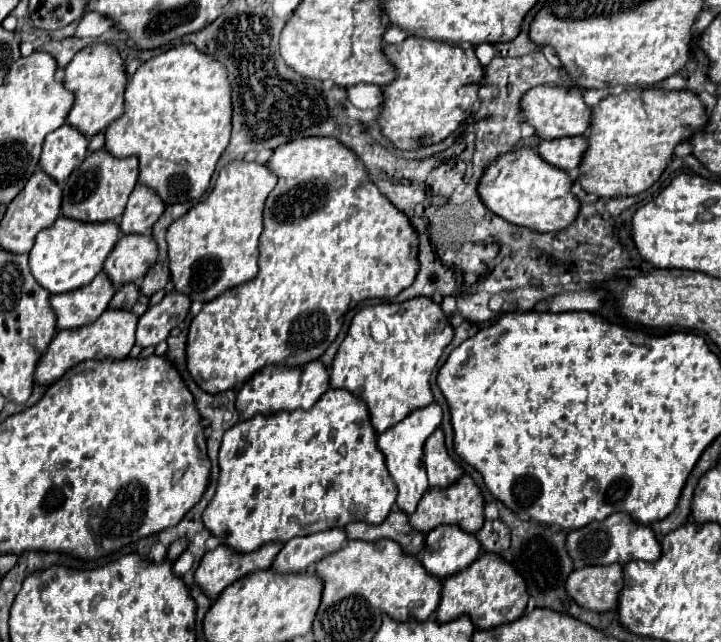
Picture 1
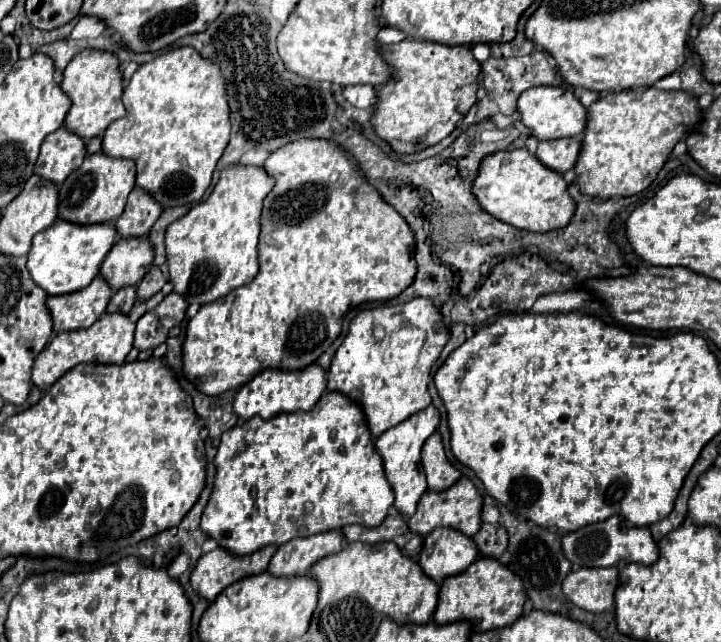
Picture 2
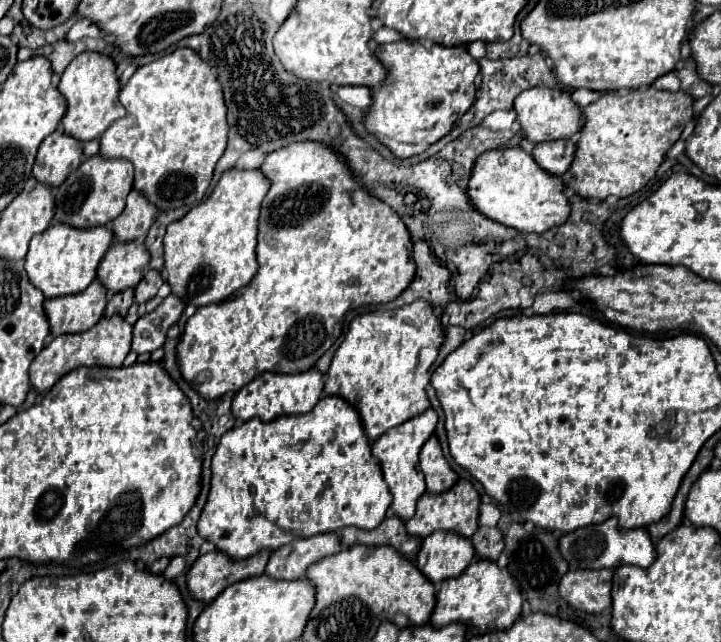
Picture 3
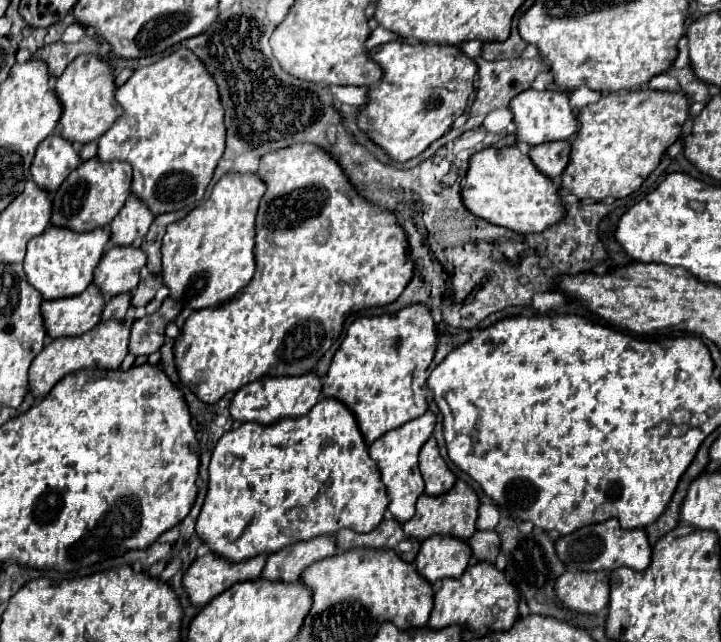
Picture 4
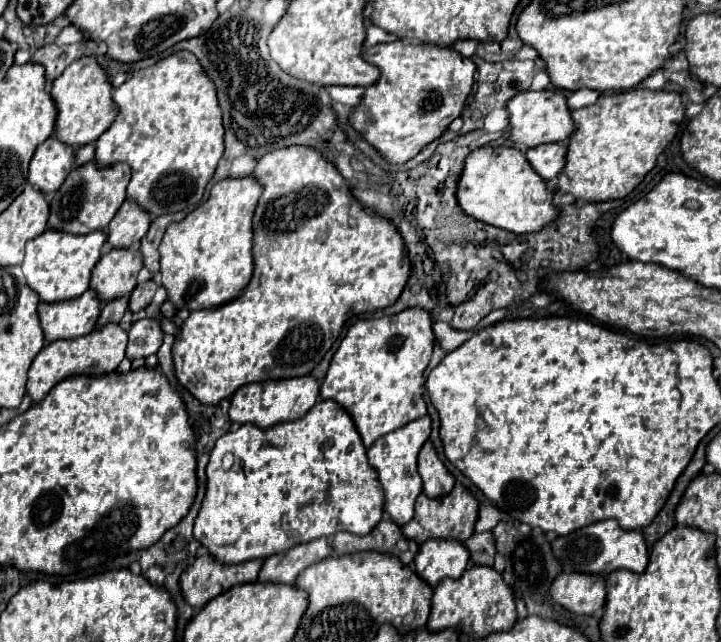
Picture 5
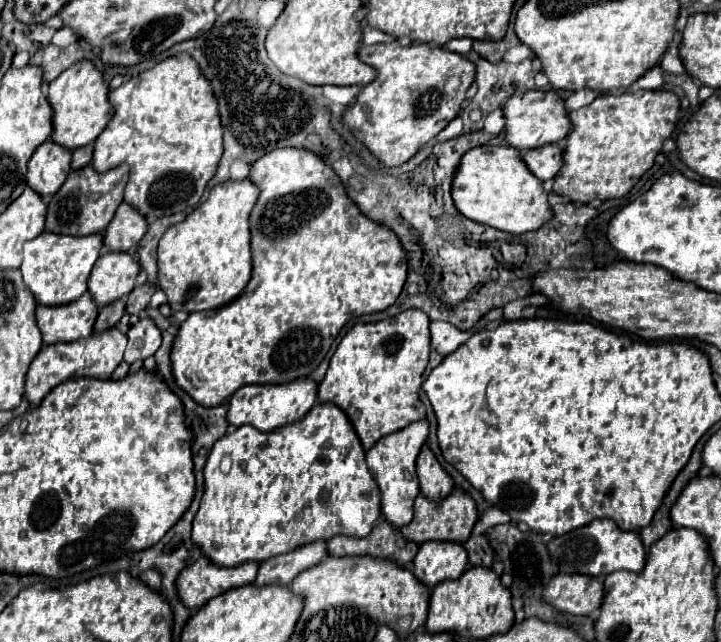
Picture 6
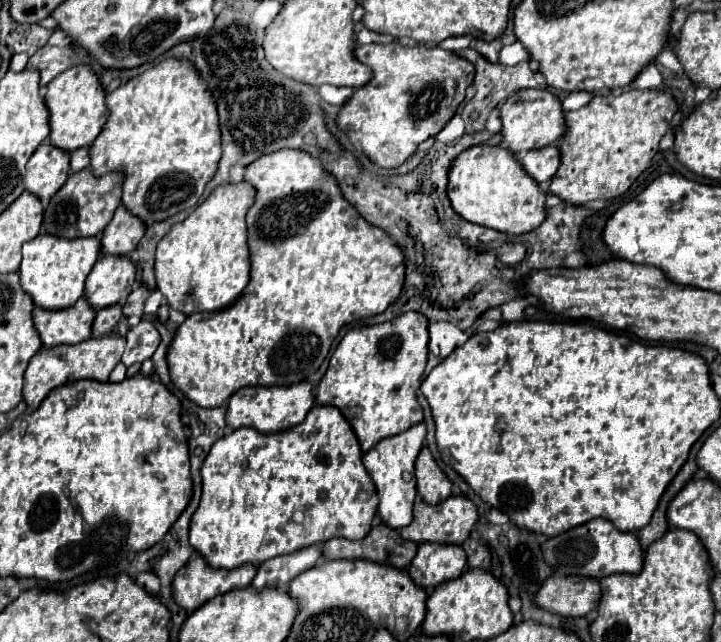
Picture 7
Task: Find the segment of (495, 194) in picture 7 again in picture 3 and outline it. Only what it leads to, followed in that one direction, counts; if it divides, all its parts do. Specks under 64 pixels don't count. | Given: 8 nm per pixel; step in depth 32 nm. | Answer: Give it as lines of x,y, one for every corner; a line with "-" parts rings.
500,148
480,156
468,182
468,196
484,216
520,232
546,232
562,226
572,210
564,194
564,180
540,168
534,156
522,148

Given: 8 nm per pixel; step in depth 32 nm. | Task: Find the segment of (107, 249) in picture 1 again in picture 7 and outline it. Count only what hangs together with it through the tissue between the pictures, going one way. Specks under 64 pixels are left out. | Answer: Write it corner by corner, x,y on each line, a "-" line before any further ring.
40,234
22,246
20,278
22,288
32,296
34,304
48,310
68,308
84,294
84,280
100,256
100,238
58,238

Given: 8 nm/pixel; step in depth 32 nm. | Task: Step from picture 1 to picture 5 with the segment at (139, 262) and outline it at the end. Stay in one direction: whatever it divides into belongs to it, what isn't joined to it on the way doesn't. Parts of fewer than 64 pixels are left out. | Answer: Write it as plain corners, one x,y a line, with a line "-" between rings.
112,248
98,260
90,286
102,302
114,300
116,296
130,296
136,288
136,278
142,266
144,258
138,250

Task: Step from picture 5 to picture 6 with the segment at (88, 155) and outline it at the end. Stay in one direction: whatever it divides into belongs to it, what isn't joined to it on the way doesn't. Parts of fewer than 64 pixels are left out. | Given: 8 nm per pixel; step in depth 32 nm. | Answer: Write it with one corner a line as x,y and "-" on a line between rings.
92,144
82,146
82,148
76,148
76,150
74,150
74,154
72,154
72,166
74,166
74,170
78,170
82,164
92,162
92,150
94,150
94,146
92,146

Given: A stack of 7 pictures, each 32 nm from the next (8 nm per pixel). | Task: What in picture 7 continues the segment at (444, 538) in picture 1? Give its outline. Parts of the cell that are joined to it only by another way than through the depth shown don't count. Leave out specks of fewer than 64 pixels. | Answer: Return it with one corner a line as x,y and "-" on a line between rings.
422,544
408,572
416,584
434,590
438,584
458,578
466,566
466,552
456,544

